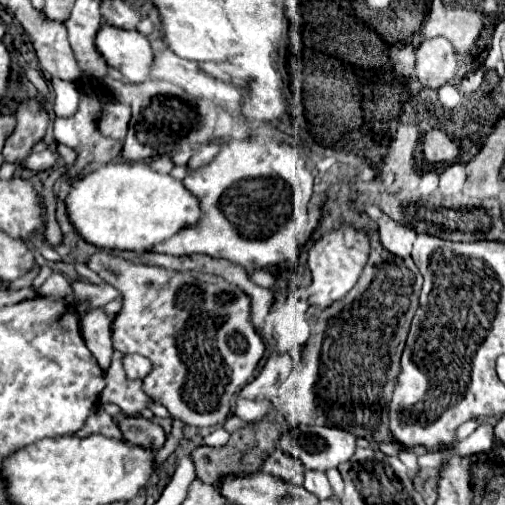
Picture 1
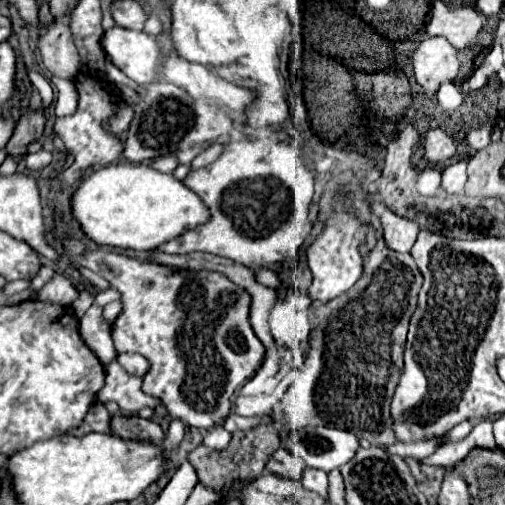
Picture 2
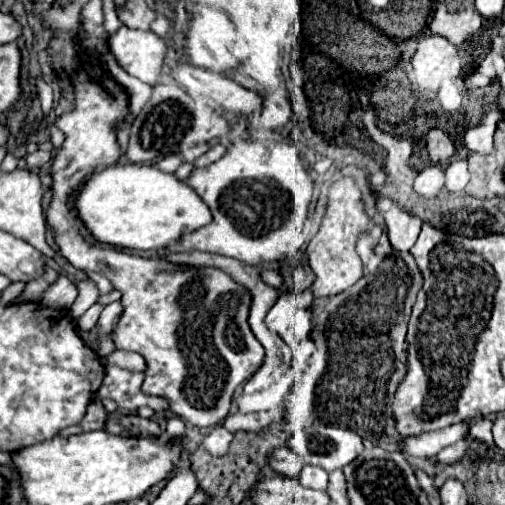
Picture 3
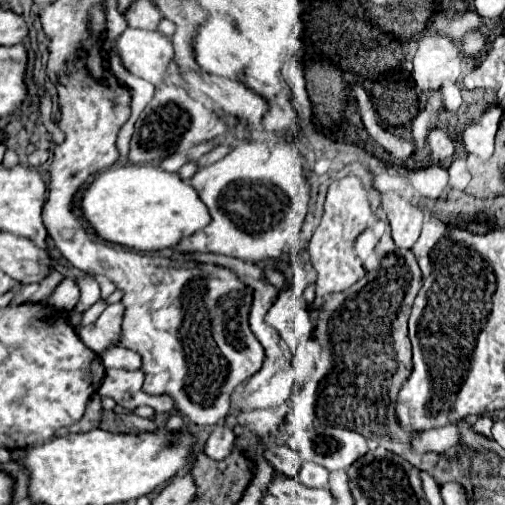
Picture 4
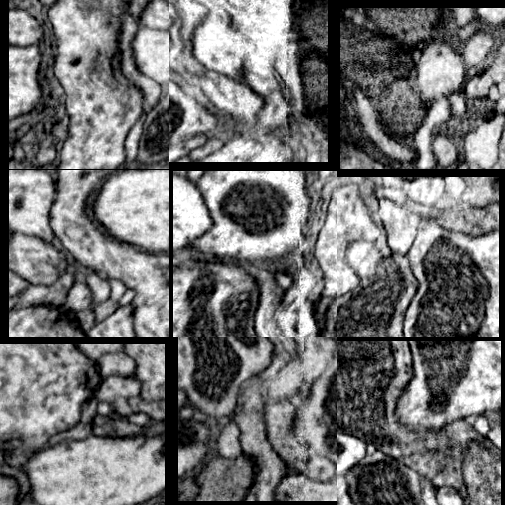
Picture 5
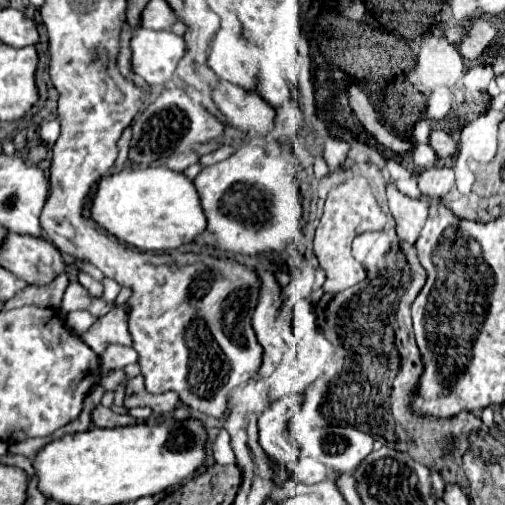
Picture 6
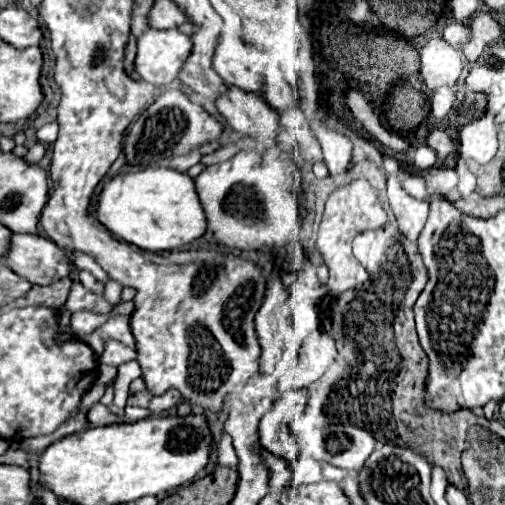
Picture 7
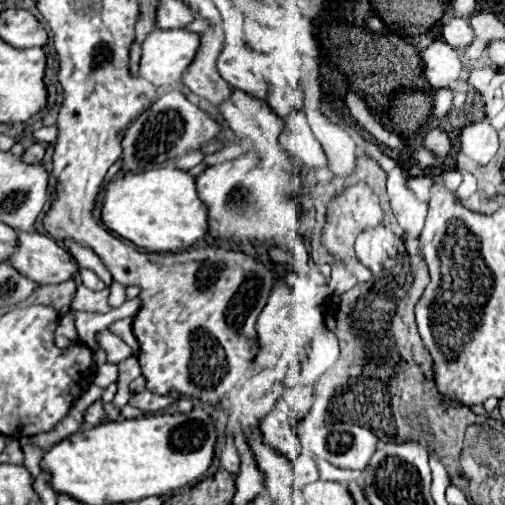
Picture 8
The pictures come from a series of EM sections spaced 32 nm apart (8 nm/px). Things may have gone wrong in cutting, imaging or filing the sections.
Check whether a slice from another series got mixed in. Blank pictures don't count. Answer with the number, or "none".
none

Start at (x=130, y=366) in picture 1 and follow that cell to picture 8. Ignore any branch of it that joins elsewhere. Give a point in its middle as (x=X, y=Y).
(x=116, y=350)

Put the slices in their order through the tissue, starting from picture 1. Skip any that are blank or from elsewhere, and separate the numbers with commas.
1, 2, 3, 4, 5, 6, 7, 8

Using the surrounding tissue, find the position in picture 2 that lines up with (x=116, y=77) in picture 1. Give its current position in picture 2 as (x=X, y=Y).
(x=116, y=77)

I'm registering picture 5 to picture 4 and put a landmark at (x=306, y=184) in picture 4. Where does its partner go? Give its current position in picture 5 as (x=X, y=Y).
(x=310, y=186)

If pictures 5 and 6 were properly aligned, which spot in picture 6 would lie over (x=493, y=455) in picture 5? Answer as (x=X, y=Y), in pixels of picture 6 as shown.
(x=497, y=451)

